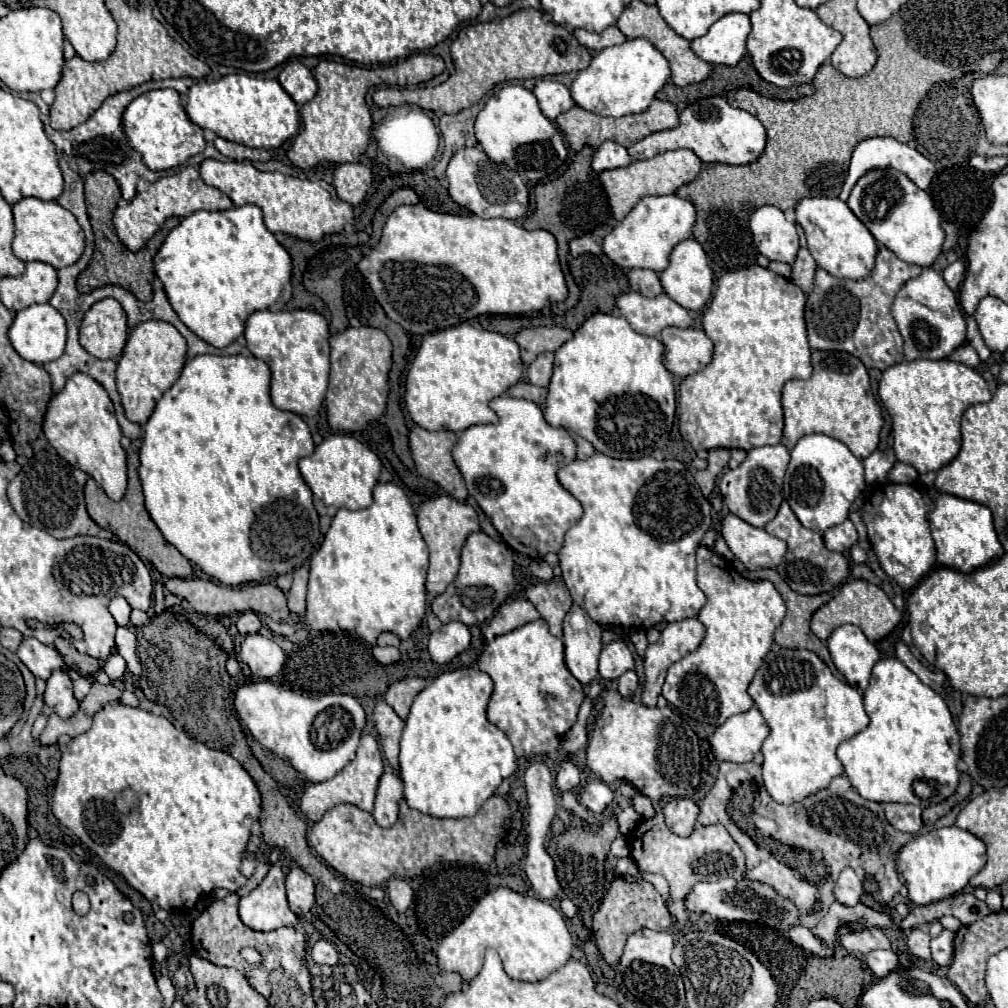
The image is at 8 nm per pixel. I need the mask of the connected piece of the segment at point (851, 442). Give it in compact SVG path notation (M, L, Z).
M815 350L811 356L813 374L807 380L789 380L783 388L781 406L785 420L801 420L801 436L821 432L843 442L859 460L867 458L879 446L883 426L881 406L877 404L867 368L849 352Z

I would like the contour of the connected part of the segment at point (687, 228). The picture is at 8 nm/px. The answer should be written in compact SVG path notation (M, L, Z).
M645 196L639 204L625 216L623 222L615 226L611 234L603 240L603 250L621 268L651 268L663 272L669 264L671 250L681 240L687 240L693 234L695 226L695 208L689 200L671 196Z

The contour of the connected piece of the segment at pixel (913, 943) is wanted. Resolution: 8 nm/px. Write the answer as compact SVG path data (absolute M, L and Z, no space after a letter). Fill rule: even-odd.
M913 928L907 938L907 945L911 954L921 960L929 960L931 958L930 941L931 937L927 932L923 932L921 928Z

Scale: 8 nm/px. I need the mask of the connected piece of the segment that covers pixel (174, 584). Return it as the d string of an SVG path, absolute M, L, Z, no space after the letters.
M169 578L165 582L165 588L175 596L185 598L199 614L205 614L205 616L225 616L225 614L233 614L233 612L245 612L247 608L253 612L271 616L273 620L287 620L291 614L287 608L285 594L273 584L231 588L231 586L223 586L223 584L215 584L211 580L199 580L199 578Z

